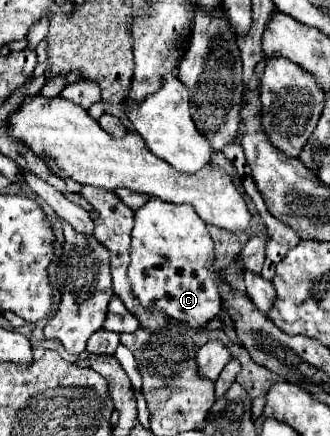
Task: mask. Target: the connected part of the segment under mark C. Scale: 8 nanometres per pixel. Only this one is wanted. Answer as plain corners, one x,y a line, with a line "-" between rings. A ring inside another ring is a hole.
151,197
135,211
135,227
131,231
131,263
129,281
135,299
151,311
163,311
171,319
191,329
205,329
223,309
219,285
223,277
213,267
215,243
203,219
191,205
165,203

